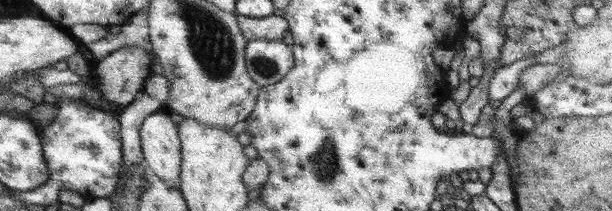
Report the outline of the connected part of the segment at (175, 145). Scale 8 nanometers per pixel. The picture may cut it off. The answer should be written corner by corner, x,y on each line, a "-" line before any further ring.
163,110
144,119
140,129
143,163
152,173
180,190
181,143
178,125

